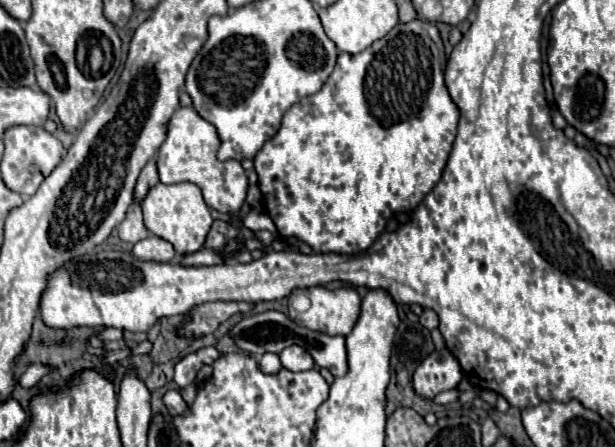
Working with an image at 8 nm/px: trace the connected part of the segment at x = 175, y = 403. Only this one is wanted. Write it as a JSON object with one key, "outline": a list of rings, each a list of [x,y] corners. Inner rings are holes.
{"outline":[[[168,390],[168,392],[164,394],[164,404],[166,404],[170,416],[178,416],[178,414],[186,414],[186,412],[188,412],[188,406],[186,406],[186,402],[182,400],[180,390]]]}

